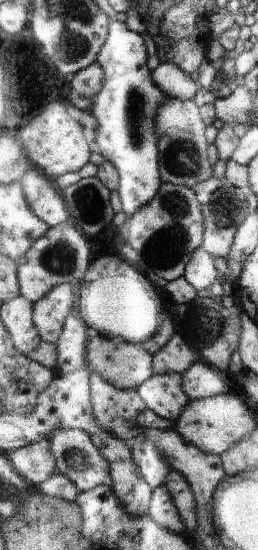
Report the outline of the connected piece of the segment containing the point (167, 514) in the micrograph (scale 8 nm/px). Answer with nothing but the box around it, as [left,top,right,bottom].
[150,484,186,534]

